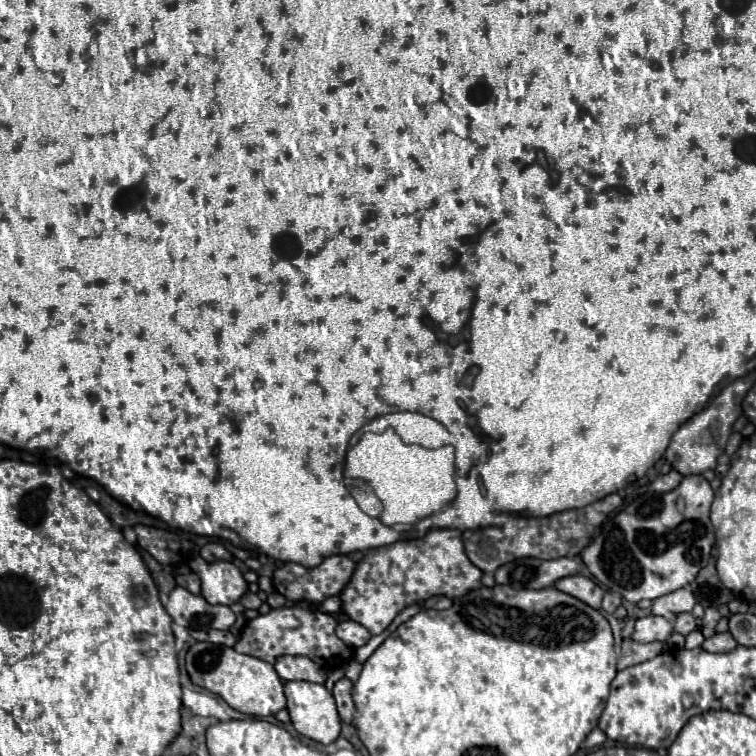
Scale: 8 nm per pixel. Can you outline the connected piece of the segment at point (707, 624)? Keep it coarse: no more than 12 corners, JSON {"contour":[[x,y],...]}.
{"contour":[[707,607],[701,619],[703,635],[715,633],[721,615],[715,607]]}

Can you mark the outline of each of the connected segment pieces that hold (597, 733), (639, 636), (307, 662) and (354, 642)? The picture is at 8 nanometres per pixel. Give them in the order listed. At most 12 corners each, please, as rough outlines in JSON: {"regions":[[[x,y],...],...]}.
{"regions":[[[593,729],[585,745],[589,749],[599,747],[607,741],[607,735],[601,729]],[[665,617],[637,619],[633,639],[667,641],[673,625]],[[279,657],[275,671],[283,681],[323,685],[327,673],[309,657]],[[357,621],[337,625],[337,637],[351,649],[363,647],[371,633]]]}

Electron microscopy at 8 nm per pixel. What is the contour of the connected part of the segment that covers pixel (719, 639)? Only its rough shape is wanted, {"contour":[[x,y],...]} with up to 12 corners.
{"contour":[[715,633],[701,647],[709,653],[727,653],[737,647],[729,633]]}

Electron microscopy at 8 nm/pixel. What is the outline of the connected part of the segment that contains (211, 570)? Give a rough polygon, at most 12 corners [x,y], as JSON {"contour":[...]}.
{"contour":[[231,561],[191,569],[211,605],[231,605],[247,593],[247,581]]}

